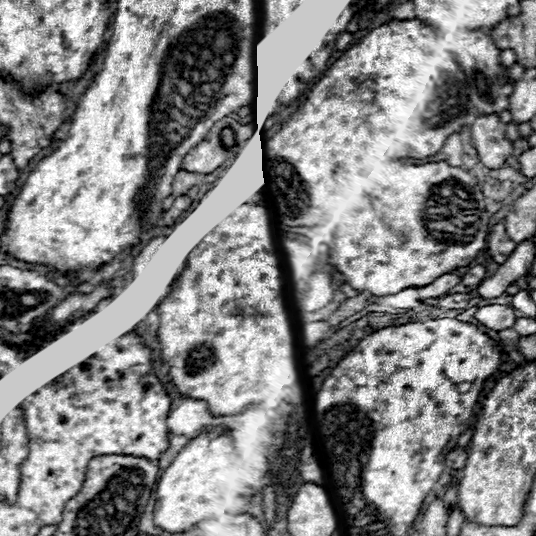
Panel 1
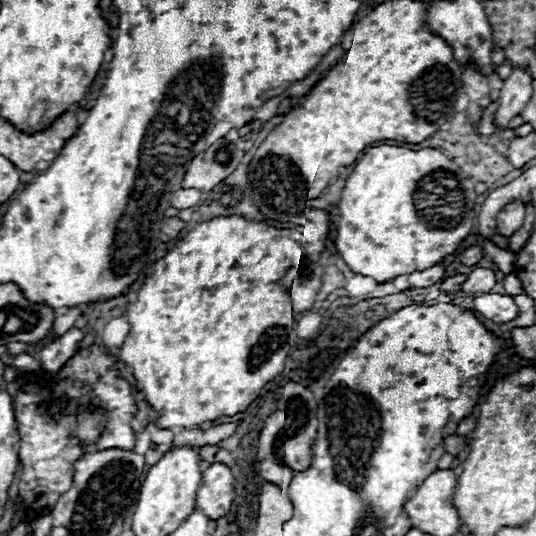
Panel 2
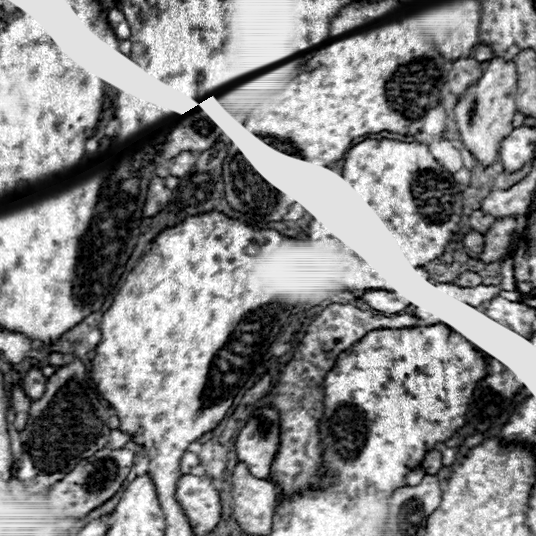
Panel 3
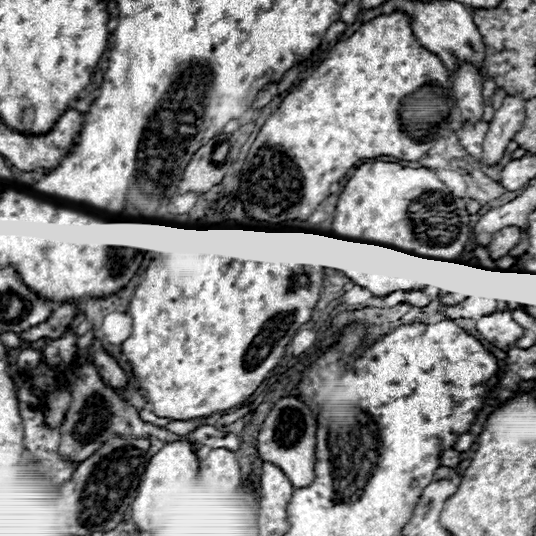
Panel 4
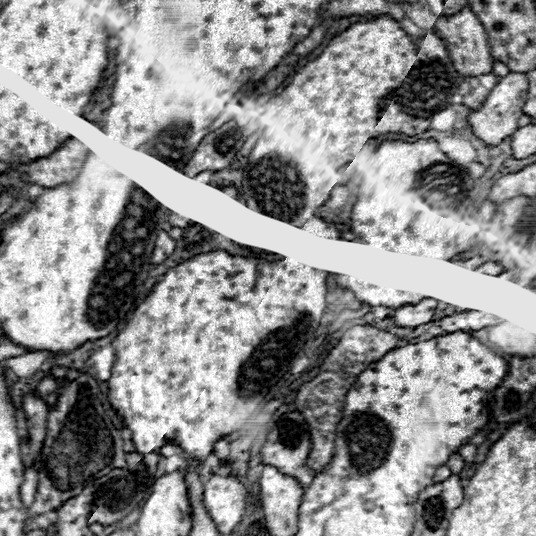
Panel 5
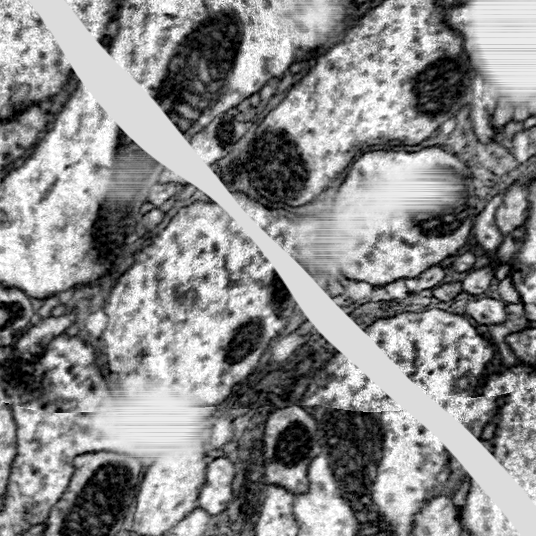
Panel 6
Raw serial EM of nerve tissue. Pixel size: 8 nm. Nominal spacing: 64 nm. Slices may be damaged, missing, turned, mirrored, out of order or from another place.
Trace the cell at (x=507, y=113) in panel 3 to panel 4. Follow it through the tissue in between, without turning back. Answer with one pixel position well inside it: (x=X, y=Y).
(x=506, y=123)

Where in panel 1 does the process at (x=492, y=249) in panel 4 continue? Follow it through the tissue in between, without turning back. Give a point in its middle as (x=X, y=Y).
(x=523, y=218)

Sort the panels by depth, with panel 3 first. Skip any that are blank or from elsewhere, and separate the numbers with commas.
3, 5, 4, 2, 6, 1

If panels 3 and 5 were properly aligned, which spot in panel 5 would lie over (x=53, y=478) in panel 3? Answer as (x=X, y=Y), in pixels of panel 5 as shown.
(x=68, y=499)

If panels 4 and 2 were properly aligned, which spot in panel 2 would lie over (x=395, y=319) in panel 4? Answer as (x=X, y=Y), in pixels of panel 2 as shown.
(x=396, y=306)

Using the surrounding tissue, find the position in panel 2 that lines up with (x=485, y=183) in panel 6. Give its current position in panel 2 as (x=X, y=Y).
(x=486, y=183)

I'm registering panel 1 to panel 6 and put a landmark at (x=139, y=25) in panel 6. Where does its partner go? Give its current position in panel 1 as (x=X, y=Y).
(x=130, y=34)

